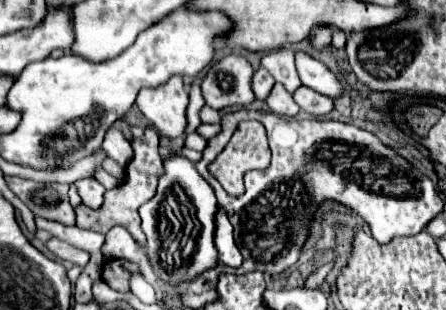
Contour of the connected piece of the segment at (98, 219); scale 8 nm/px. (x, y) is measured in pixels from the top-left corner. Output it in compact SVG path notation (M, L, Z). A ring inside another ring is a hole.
M146 127L144 129L143 138L133 138L131 140L131 146L133 146L133 160L127 164L127 170L125 170L125 180L121 186L113 188L113 190L107 190L105 192L105 202L99 210L89 210L87 206L79 206L79 212L77 212L77 226L79 228L85 228L85 230L93 230L93 232L99 232L99 234L105 234L109 228L113 228L115 224L121 224L129 230L129 234L135 238L135 242L145 248L143 244L143 234L141 234L141 228L139 228L139 214L137 214L137 208L145 202L149 202L155 192L157 192L157 182L159 182L160 176L164 173L162 160L158 153L160 136L153 127Z

